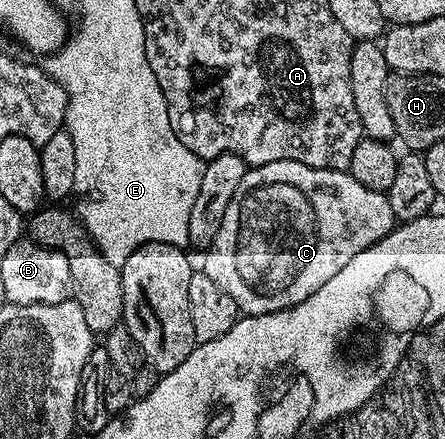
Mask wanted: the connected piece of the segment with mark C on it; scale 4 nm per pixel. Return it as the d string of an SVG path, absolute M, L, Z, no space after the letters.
M301 162L253 166L242 184L238 184L238 192L234 192L226 216L222 216L222 228L218 228L218 236L203 255L202 273L210 276L222 292L227 292L245 315L289 310L314 296L314 292L342 272L358 252L382 241L396 225L387 193L362 188L352 174L343 170L319 170Z

